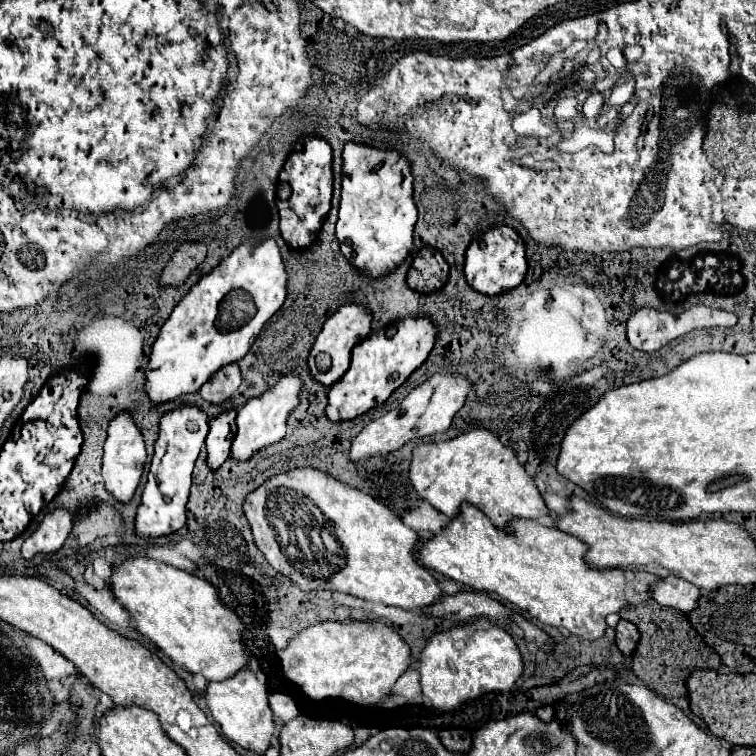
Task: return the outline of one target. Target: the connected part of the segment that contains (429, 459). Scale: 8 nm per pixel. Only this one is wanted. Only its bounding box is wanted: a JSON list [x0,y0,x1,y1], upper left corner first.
[411,429,549,531]

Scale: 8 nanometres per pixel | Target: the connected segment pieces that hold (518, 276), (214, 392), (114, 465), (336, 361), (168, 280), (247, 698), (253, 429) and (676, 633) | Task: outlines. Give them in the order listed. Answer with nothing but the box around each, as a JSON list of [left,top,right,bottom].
[[465,225,527,295],[199,365,241,405],[103,413,145,503],[307,305,371,387],[161,243,207,287],[205,669,275,753],[231,373,301,461],[619,601,719,701]]

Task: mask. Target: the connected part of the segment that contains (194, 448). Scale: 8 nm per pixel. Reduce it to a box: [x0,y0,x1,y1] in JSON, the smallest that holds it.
[135,405,209,537]

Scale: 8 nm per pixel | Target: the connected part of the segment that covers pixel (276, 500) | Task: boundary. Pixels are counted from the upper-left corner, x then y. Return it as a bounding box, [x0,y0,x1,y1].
[243,467,443,611]

